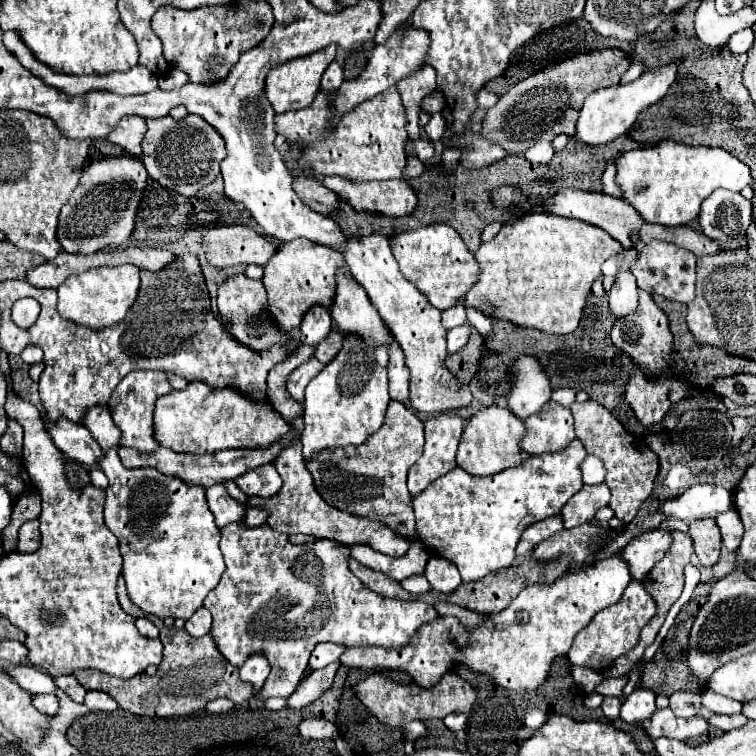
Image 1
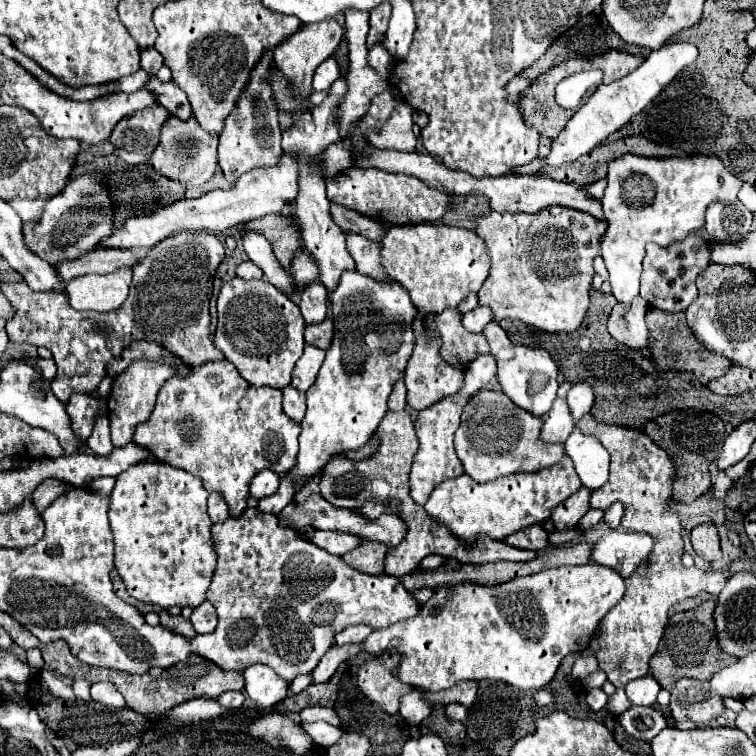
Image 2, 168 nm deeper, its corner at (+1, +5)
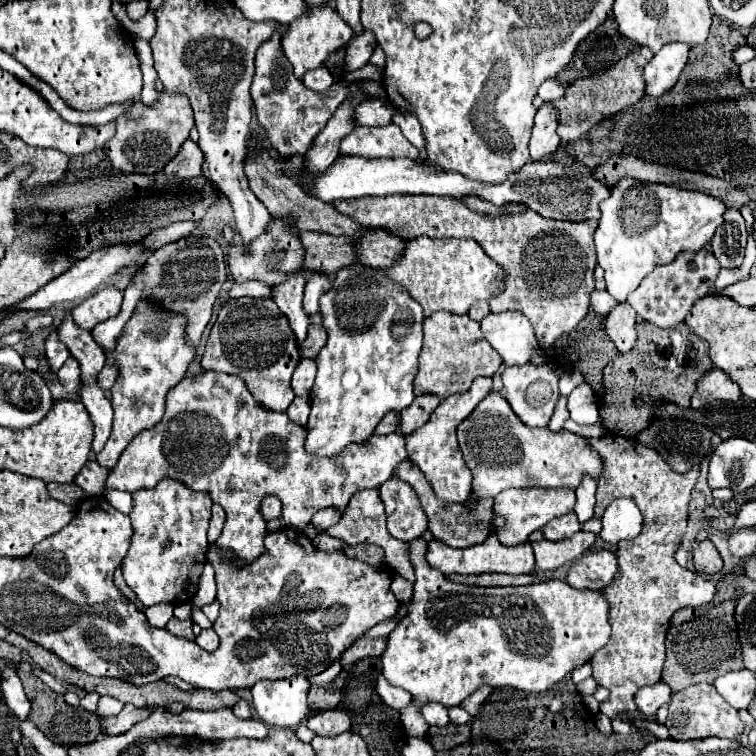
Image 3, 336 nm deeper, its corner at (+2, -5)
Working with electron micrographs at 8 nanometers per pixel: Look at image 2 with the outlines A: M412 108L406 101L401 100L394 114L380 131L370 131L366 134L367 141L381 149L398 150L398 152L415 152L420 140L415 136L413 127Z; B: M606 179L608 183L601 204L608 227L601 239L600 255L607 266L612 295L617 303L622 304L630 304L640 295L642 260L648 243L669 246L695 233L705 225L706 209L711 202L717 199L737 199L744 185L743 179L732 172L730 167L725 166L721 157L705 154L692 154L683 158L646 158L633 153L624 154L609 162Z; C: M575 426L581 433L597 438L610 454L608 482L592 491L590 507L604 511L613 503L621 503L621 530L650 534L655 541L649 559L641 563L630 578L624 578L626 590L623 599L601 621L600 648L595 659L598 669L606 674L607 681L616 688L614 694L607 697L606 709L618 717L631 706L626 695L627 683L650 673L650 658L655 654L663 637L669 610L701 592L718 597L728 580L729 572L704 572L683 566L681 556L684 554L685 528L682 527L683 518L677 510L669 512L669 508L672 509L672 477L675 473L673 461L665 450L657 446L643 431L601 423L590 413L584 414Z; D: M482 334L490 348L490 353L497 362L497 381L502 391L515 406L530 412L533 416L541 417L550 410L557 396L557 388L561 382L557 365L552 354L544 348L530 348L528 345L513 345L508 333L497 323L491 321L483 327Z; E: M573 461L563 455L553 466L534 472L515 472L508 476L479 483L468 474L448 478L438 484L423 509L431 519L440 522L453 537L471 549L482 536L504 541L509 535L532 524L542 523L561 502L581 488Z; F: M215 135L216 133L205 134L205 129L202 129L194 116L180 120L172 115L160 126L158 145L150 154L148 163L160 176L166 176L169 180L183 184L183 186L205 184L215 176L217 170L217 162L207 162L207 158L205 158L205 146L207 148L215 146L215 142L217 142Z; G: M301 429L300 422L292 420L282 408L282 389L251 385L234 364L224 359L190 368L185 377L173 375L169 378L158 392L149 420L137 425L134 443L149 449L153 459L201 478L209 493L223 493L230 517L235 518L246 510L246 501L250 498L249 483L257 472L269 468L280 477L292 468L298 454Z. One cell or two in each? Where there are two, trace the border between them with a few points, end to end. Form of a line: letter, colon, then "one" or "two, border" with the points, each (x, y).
A: one
B: one
C: one
D: one
E: one
F: one
G: one

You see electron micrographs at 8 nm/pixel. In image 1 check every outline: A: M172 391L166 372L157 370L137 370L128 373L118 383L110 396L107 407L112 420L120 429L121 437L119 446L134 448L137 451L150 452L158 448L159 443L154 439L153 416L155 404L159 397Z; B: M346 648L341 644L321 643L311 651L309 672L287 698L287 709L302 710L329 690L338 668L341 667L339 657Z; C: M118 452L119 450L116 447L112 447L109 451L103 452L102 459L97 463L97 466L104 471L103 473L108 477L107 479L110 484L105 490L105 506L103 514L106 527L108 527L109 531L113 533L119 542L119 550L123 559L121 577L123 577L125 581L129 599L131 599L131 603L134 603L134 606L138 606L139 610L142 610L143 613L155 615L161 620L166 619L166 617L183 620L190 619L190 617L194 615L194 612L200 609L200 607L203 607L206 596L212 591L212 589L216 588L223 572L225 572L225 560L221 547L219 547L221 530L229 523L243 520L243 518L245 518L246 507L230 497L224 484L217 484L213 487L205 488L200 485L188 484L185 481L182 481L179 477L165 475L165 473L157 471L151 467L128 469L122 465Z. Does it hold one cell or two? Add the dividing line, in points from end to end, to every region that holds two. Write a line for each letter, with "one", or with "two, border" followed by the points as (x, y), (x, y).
A: one
B: two, border (338, 660), (336, 659), (320, 668), (309, 670)
C: two, border (206, 488), (205, 498), (207, 507), (220, 530)

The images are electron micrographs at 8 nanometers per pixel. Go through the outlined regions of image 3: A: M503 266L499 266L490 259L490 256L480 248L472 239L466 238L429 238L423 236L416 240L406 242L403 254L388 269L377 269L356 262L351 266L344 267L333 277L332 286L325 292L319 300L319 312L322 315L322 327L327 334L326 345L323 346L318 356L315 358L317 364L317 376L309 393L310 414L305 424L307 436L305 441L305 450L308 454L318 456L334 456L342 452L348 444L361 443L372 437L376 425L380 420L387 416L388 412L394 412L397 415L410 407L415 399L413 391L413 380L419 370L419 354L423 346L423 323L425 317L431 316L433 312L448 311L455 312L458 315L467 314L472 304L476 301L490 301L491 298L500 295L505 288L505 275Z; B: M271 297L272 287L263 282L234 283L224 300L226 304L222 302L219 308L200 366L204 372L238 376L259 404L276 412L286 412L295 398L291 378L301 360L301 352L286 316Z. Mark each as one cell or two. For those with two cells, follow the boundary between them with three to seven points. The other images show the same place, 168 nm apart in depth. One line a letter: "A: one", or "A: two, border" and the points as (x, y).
A: two, border (381, 269), (383, 273), (397, 281), (409, 293), (421, 306), (425, 316)
B: two, border (227, 298), (240, 296), (270, 298)

